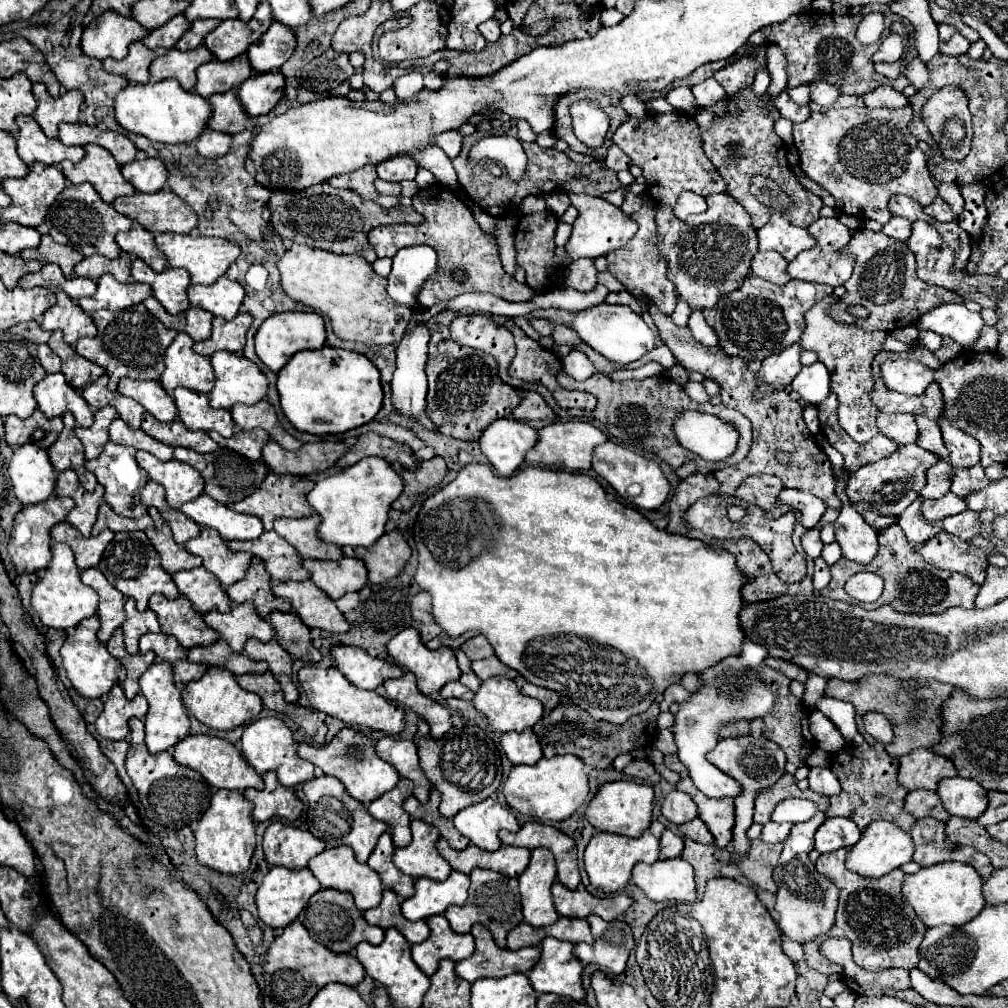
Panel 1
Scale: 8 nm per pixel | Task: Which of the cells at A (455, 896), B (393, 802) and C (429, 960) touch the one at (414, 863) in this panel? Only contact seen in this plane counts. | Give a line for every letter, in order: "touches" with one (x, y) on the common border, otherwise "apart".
A: touches (434, 879)
B: touches (410, 834)
C: apart

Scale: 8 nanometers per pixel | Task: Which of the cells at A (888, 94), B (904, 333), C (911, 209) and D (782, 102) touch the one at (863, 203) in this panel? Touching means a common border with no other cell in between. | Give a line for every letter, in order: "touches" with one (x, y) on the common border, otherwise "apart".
A: touches (884, 106)
B: apart
C: touches (902, 195)
D: touches (803, 120)

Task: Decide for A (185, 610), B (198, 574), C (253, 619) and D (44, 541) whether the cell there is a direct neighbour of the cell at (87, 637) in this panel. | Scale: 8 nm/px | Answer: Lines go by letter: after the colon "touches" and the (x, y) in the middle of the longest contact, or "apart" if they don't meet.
A: apart
B: apart
C: apart
D: apart

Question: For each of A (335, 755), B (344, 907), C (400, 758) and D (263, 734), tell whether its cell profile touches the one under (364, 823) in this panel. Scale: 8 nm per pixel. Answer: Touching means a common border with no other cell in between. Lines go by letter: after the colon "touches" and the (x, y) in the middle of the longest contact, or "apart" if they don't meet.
A: touches (346, 789)
B: apart
C: apart
D: touches (307, 780)

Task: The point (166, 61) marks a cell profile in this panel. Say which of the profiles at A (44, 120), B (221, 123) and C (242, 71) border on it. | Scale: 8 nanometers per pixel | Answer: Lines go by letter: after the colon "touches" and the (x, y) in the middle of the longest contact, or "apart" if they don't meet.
A: apart
B: apart
C: touches (196, 71)

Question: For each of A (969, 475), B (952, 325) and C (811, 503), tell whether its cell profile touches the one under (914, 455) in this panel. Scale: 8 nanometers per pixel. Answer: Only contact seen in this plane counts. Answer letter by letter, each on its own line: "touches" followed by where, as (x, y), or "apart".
A: apart
B: apart
C: apart

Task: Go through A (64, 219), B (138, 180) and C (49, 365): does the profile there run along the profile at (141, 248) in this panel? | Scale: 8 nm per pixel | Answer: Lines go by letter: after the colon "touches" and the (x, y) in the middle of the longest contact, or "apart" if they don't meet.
A: touches (121, 231)
B: apart
C: apart

